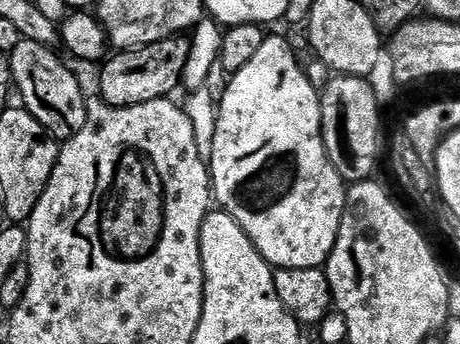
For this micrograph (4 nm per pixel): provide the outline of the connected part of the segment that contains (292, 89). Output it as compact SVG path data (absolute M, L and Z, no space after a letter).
M273 34L266 35L262 48L253 55L251 62L247 62L247 66L243 66L243 70L232 73L228 79L229 85L226 86L225 93L219 96L215 142L207 157L216 203L227 214L231 214L231 218L235 218L235 222L239 222L239 226L243 226L243 230L249 235L251 242L259 250L261 257L269 264L272 264L274 269L324 268L329 260L331 250L335 246L335 238L339 234L341 215L345 209L347 184L346 181L342 180L340 174L335 170L335 166L329 160L325 143L321 137L321 92L319 88L316 88L309 81L308 74L301 69L301 64L297 61L297 56L293 53L292 46L283 37L273 36Z

